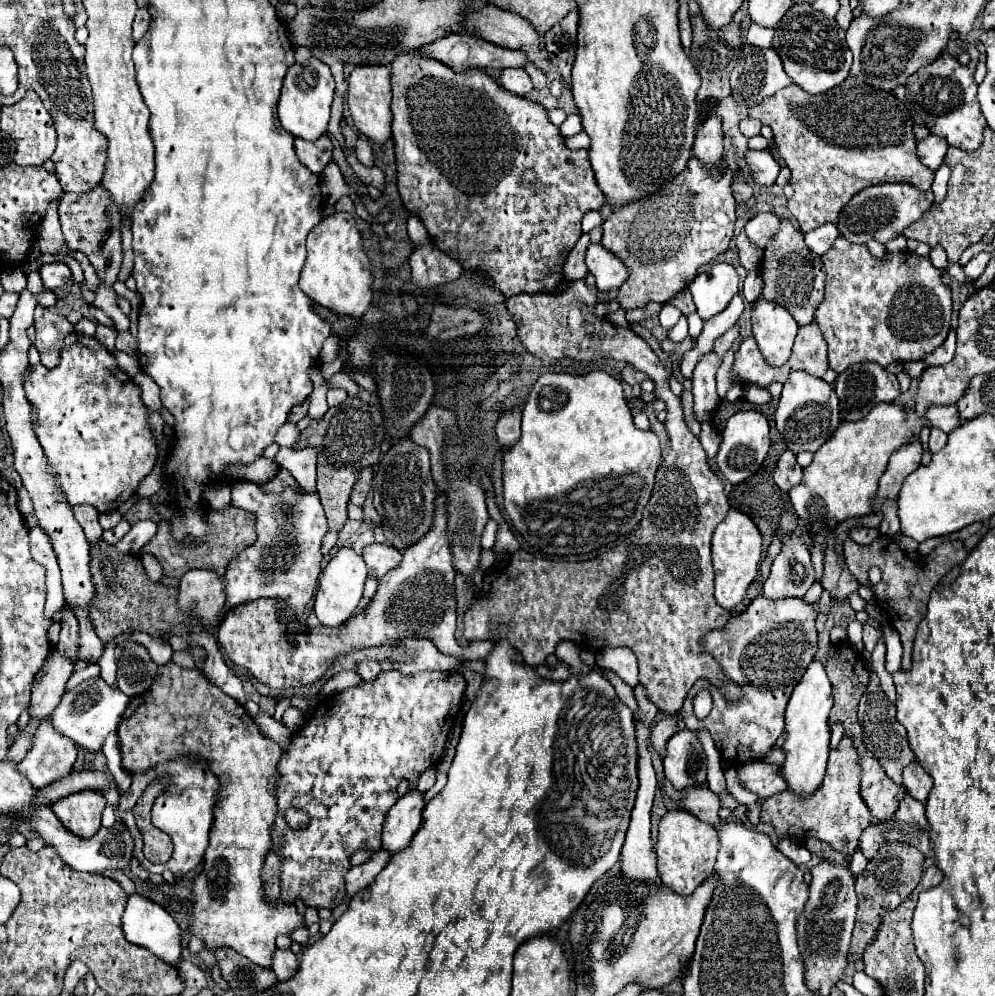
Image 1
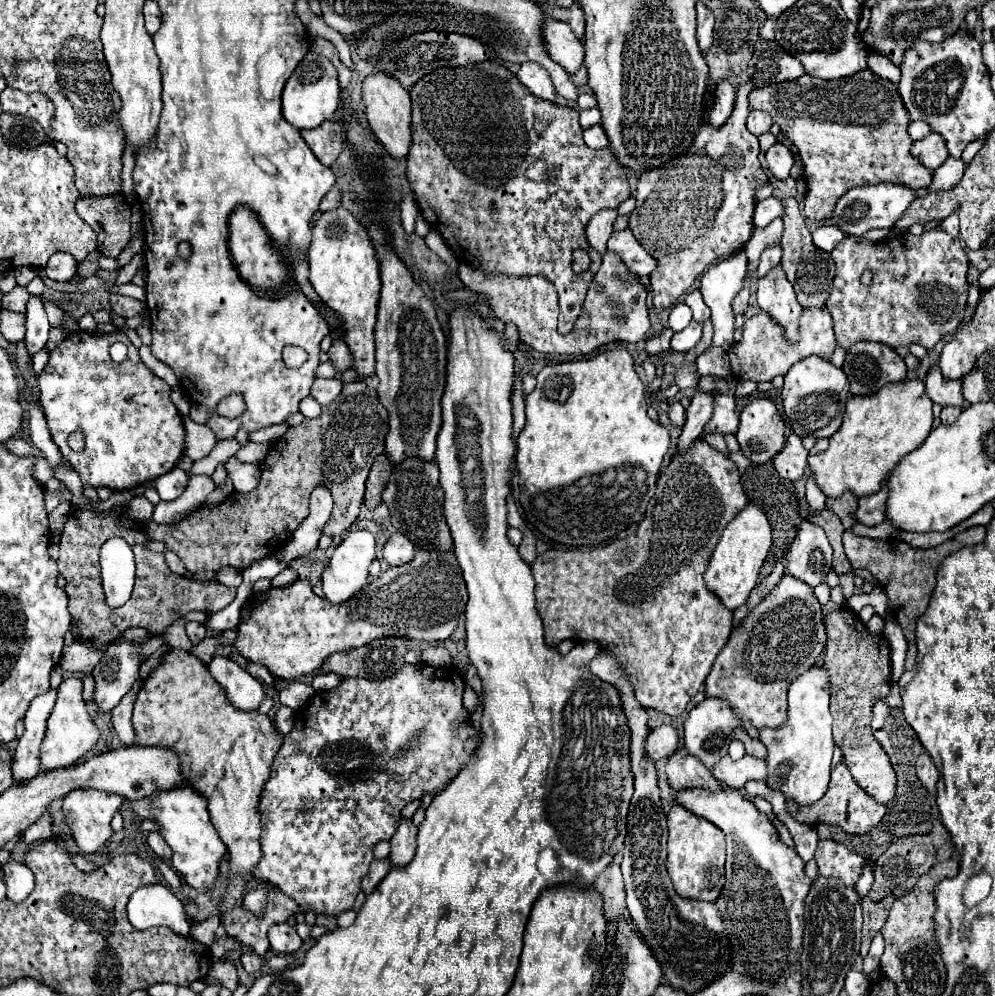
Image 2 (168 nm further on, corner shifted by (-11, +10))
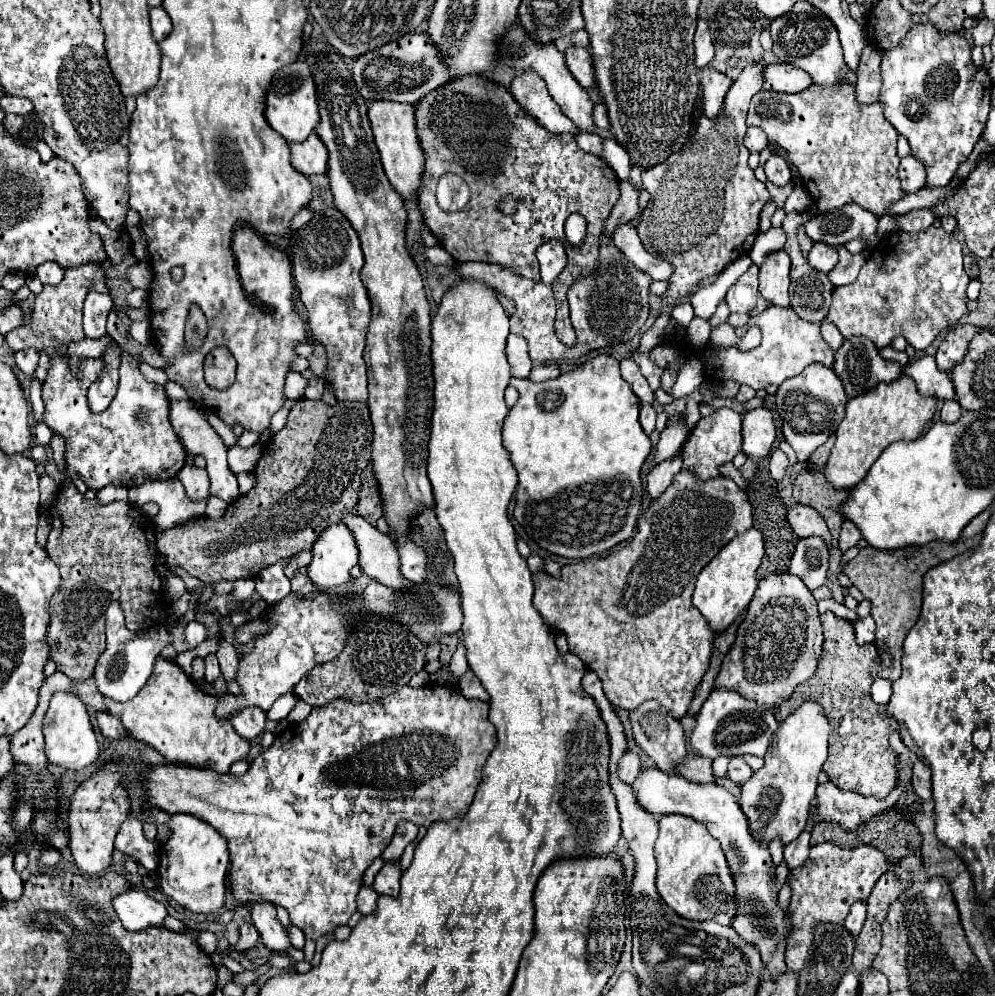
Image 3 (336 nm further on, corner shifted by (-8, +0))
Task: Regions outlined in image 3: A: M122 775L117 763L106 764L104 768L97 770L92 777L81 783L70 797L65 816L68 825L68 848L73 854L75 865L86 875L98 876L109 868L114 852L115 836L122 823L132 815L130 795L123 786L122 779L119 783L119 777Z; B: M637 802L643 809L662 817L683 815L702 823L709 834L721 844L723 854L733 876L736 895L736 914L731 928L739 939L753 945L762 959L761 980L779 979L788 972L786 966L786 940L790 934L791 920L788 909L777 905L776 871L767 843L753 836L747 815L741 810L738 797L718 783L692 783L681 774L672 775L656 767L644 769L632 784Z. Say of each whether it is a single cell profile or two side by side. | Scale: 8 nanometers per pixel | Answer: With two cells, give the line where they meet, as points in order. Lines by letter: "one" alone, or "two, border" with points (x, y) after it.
A: one
B: one

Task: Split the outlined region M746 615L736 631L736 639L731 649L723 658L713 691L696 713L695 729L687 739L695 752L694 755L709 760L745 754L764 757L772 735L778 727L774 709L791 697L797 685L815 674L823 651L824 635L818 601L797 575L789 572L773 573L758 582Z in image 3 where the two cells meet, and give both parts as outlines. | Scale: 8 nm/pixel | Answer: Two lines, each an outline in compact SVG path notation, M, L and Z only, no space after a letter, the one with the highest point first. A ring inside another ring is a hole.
M773 573L758 582L747 617L723 658L714 688L735 691L743 698L774 711L791 697L797 685L809 679L823 651L818 601L797 575Z
M714 688L700 711L696 713L695 729L687 740L695 752L694 755L709 760L716 760L721 756L733 758L745 754L764 757L777 727L774 711L743 698L735 691Z

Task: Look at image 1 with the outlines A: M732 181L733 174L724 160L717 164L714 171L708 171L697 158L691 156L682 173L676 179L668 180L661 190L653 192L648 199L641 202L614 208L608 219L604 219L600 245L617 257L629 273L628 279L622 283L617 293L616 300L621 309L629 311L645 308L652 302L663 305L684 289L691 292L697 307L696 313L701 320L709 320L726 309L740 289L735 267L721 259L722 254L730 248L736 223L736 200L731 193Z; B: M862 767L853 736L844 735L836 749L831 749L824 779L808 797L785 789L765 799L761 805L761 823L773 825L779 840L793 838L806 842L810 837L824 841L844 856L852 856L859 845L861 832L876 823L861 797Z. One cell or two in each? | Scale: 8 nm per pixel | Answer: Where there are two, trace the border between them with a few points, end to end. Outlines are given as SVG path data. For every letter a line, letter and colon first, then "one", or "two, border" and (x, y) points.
A: two, border (720, 257), (706, 263), (697, 272), (687, 286), (688, 288)
B: one

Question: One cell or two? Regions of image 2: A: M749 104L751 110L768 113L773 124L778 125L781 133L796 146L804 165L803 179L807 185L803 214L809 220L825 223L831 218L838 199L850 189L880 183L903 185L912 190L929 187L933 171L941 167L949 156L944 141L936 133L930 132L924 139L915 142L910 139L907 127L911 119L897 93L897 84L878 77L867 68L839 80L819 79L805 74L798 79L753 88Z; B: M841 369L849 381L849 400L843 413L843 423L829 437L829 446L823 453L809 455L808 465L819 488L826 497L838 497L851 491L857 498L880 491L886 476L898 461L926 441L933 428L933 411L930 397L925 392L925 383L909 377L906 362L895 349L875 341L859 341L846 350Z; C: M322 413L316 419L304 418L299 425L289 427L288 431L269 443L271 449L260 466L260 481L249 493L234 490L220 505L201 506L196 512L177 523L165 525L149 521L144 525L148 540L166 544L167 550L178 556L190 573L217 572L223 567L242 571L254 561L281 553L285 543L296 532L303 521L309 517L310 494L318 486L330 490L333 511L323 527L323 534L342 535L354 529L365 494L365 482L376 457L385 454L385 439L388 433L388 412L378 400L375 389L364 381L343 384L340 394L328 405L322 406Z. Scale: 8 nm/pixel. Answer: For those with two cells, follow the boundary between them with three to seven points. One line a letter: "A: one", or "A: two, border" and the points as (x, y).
A: two, border (913, 142), (910, 145), (909, 153), (932, 172)
B: two, border (908, 376), (896, 382), (884, 384), (869, 394), (850, 395)
C: one

